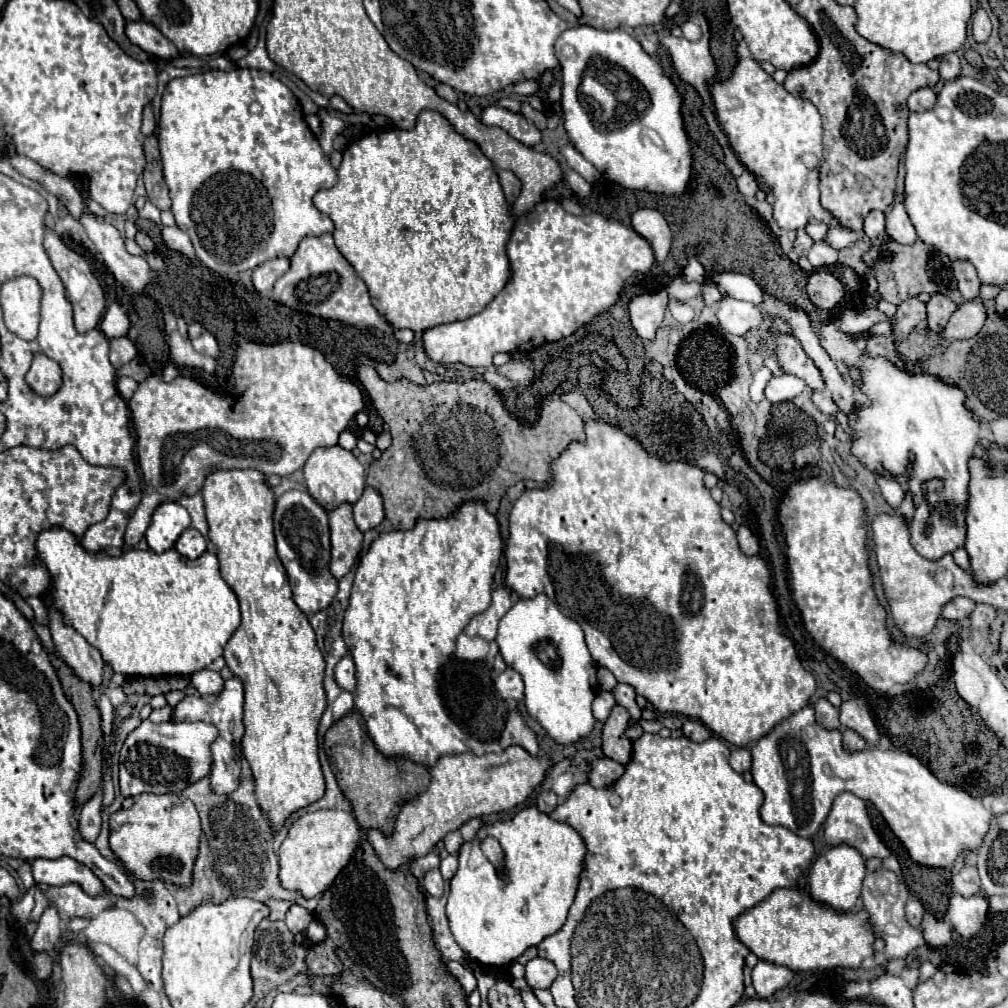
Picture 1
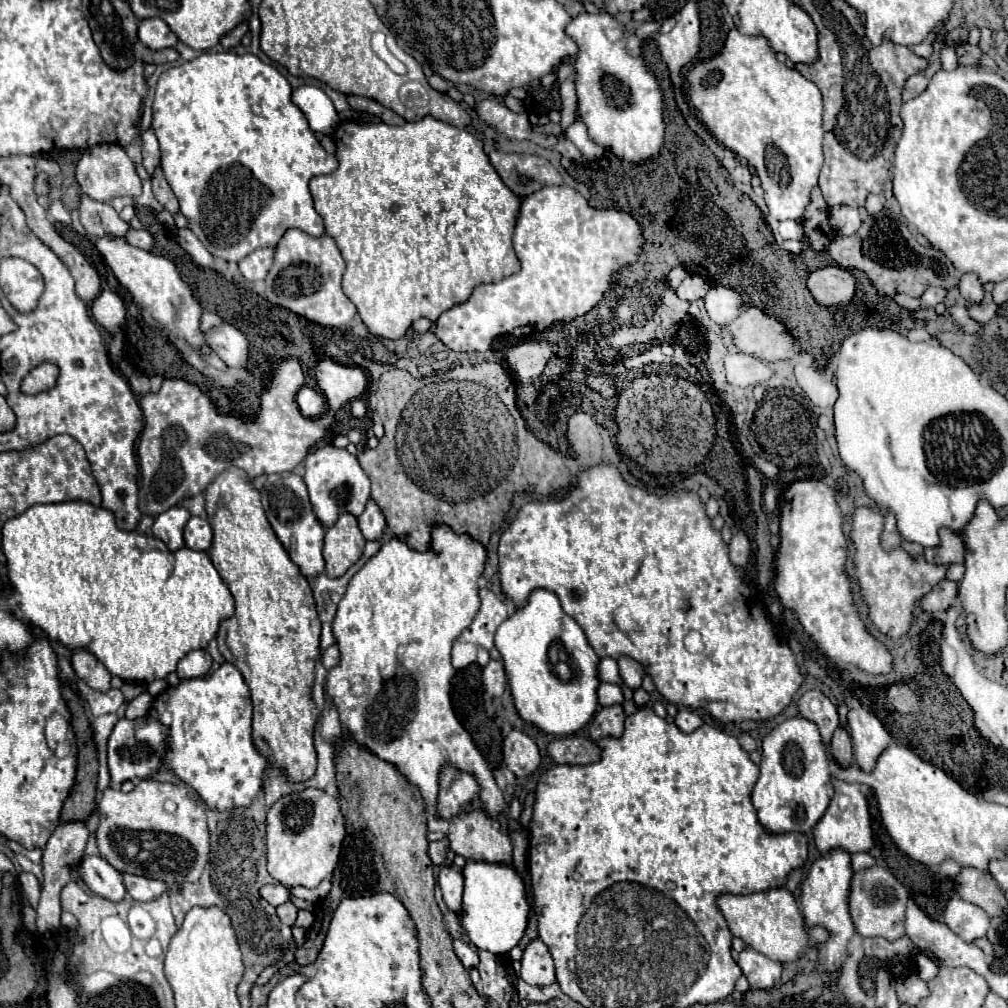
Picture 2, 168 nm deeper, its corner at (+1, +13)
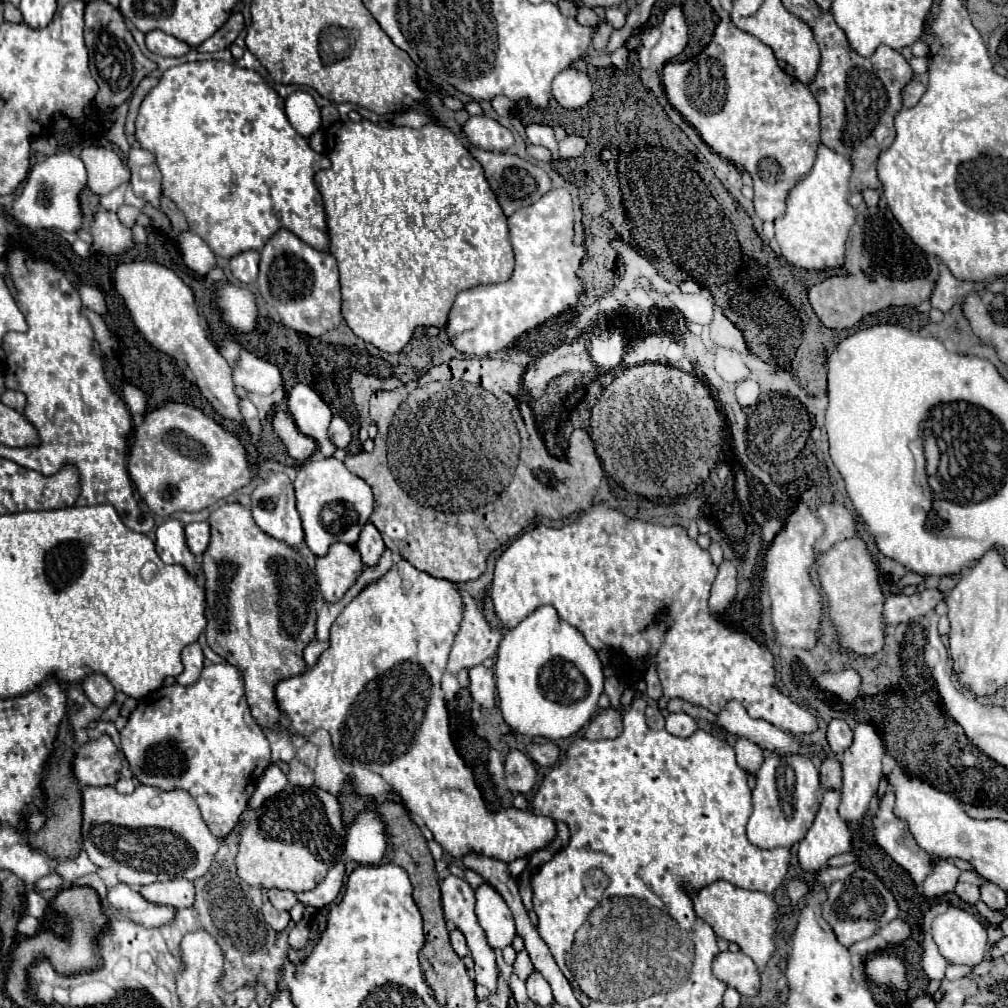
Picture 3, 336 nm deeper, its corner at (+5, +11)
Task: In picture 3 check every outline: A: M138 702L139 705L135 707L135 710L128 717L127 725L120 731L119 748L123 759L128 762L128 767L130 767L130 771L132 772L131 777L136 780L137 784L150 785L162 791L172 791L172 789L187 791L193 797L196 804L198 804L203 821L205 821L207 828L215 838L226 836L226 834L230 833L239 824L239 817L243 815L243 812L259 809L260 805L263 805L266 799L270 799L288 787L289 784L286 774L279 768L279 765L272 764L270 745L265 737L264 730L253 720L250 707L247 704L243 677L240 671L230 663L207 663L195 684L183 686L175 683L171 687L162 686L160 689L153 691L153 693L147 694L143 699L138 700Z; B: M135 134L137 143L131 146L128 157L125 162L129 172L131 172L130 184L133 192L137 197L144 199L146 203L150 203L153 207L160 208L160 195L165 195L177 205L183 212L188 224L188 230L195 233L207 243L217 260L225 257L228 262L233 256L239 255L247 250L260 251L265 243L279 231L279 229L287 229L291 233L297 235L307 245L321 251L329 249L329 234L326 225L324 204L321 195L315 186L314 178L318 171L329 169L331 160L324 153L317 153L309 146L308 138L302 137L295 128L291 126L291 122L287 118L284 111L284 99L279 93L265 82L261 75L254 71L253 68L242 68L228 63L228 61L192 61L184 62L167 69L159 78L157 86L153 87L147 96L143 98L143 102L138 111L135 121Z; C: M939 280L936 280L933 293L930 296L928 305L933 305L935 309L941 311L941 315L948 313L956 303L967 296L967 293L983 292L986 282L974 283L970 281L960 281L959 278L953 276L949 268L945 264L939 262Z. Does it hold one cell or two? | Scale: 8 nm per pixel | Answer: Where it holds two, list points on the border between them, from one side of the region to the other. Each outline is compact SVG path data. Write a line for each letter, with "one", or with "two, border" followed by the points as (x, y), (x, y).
A: two, border (272, 764), (259, 777), (248, 800), (247, 807), (249, 810)
B: two, border (137, 143), (149, 150), (155, 157), (156, 165), (161, 173), (162, 194)
C: one

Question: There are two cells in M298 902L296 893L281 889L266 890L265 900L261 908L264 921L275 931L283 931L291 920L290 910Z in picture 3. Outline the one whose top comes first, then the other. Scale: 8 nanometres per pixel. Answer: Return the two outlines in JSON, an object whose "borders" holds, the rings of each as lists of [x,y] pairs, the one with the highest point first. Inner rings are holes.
{"borders":[[[[277,888],[266,890],[265,899],[280,911],[290,911],[298,902],[296,893]]],[[[267,899],[264,900],[261,912],[263,913],[264,921],[275,931],[283,931],[292,922],[290,911],[280,911]]]]}

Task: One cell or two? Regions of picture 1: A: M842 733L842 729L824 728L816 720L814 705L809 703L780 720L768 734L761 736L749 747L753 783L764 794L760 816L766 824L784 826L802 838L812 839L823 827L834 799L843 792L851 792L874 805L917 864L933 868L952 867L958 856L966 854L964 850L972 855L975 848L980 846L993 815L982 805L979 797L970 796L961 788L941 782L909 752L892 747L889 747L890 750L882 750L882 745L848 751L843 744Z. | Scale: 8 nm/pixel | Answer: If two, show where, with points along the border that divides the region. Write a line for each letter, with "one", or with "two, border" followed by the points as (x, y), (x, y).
A: one

